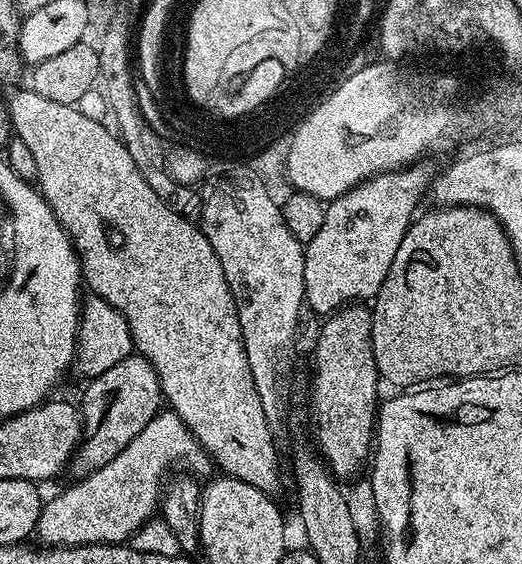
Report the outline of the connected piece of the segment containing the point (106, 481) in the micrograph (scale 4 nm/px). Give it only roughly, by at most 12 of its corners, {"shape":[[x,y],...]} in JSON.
{"shape":[[161,410],[113,462],[48,499],[40,545],[123,544],[135,476],[212,475],[177,413]]}

